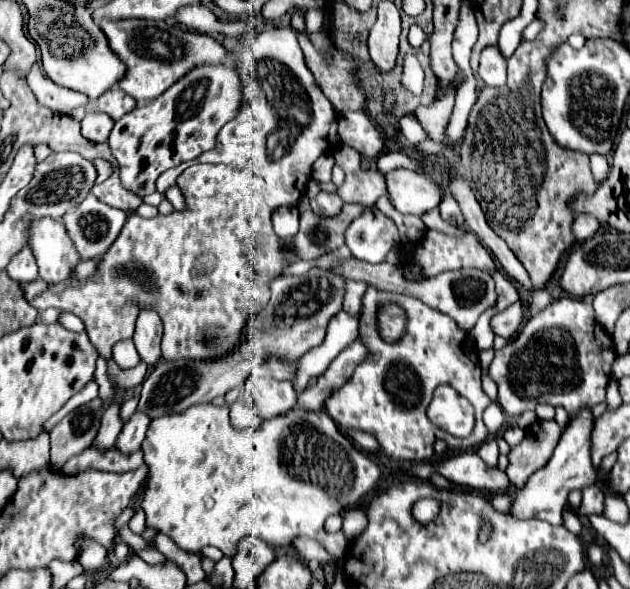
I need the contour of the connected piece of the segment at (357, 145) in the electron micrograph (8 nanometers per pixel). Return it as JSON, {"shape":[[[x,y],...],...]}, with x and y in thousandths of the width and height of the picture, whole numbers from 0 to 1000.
{"shape":[[[583,190],[541,194],[538,231],[544,244],[563,251],[573,265],[583,268],[598,268],[611,251],[611,228]]]}

